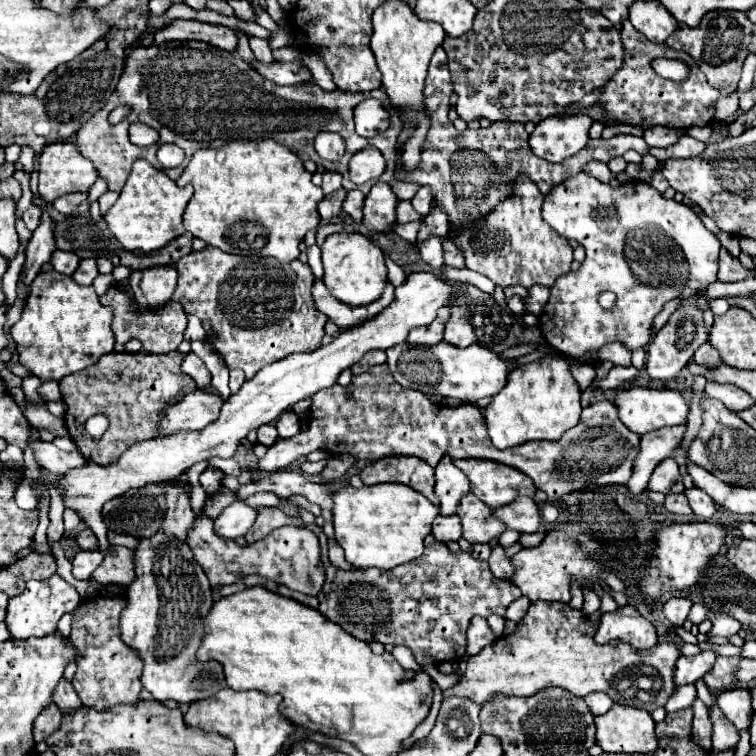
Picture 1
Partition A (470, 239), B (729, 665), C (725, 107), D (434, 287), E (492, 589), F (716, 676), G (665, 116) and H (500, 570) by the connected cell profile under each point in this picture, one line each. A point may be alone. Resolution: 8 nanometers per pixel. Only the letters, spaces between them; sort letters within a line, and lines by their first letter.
A
B F
C
D
E
G
H

